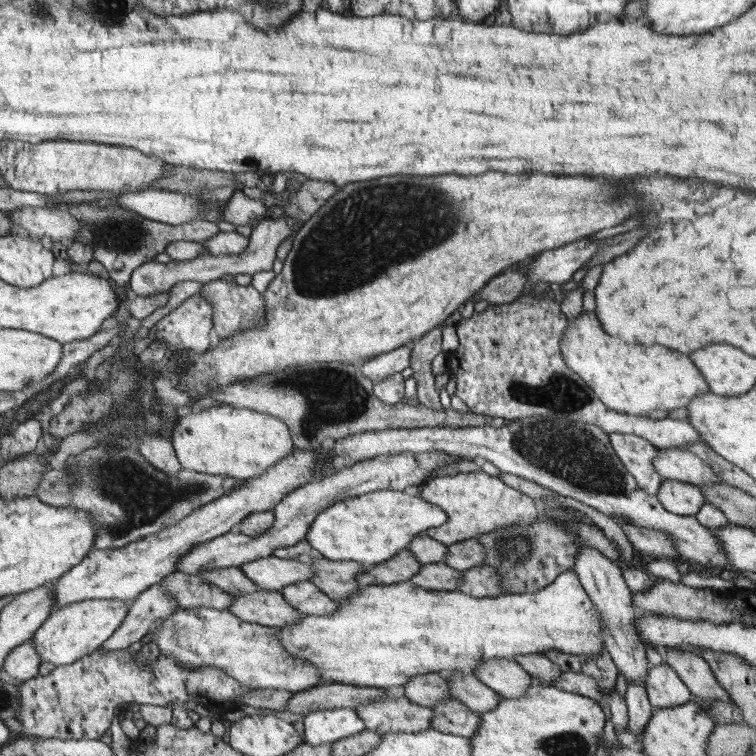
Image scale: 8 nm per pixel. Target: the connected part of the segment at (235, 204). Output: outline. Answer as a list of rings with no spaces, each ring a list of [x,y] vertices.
[[[235,190],[231,200],[221,210],[221,220],[235,224],[235,226],[247,226],[247,224],[253,222],[253,228],[255,228],[265,218],[269,218],[267,204],[261,202],[261,200],[247,198],[241,190]]]

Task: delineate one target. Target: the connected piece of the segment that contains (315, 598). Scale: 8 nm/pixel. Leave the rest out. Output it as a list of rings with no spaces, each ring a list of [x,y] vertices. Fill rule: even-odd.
[[[305,580],[297,584],[287,584],[287,588],[281,590],[281,598],[303,616],[329,616],[339,606],[339,602],[329,600],[329,596],[319,592],[313,582]]]

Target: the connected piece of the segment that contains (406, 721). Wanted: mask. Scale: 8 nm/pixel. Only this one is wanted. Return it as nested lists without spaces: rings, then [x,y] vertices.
[[[383,696],[381,700],[361,704],[353,708],[365,722],[365,728],[383,734],[419,734],[431,730],[431,720],[435,712],[413,704],[409,698]]]

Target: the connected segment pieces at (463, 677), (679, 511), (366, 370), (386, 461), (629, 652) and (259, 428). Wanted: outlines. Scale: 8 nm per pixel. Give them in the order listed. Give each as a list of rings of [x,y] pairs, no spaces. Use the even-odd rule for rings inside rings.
[[[445,672],[445,678],[449,680],[449,692],[453,700],[463,702],[471,712],[477,716],[483,712],[491,712],[499,706],[501,696],[485,686],[479,678],[473,674],[459,674],[459,672]]]
[[[663,480],[657,490],[657,502],[663,510],[675,516],[695,516],[699,508],[705,504],[697,486],[681,484],[673,480]]]
[[[401,346],[393,352],[367,360],[365,364],[359,366],[359,370],[367,380],[383,380],[397,372],[401,374],[403,368],[409,368],[409,360],[411,360],[411,346]]]
[[[399,454],[399,456],[375,456],[369,460],[363,460],[361,464],[355,464],[353,468],[345,468],[341,472],[335,472],[333,476],[323,476],[319,480],[313,480],[309,484],[303,484],[301,488],[289,492],[275,508],[273,508],[273,526],[259,534],[257,538],[249,538],[243,534],[225,534],[219,538],[213,538],[209,542],[201,542],[193,548],[189,548],[187,554],[179,556],[175,568],[179,572],[197,576],[203,570],[215,570],[215,568],[239,568],[251,560],[269,558],[273,550],[277,548],[289,548],[295,542],[301,542],[317,514],[321,510],[327,510],[329,506],[343,502],[347,498],[359,498],[369,492],[377,490],[395,490],[403,492],[407,486],[419,486],[429,478],[429,474],[441,466],[449,466],[451,462],[465,462],[465,458],[451,458],[447,454]]]
[[[579,548],[577,556],[575,556],[573,570],[581,582],[583,592],[587,594],[587,598],[591,600],[595,610],[599,610],[601,626],[603,626],[601,636],[605,642],[605,652],[613,658],[613,664],[617,666],[619,674],[625,676],[627,682],[641,680],[645,686],[647,672],[649,672],[651,664],[645,658],[645,644],[641,642],[639,634],[635,632],[635,618],[633,618],[635,606],[631,602],[633,594],[627,590],[619,562],[605,558],[597,548]]]
[[[211,406],[199,412],[191,410],[185,418],[179,418],[175,422],[175,428],[171,432],[171,444],[175,448],[173,454],[177,456],[181,470],[199,472],[207,476],[231,476],[237,484],[251,480],[251,476],[263,476],[265,470],[273,468],[277,462],[281,462],[281,458],[287,458],[295,448],[291,430],[281,418],[233,406]]]

